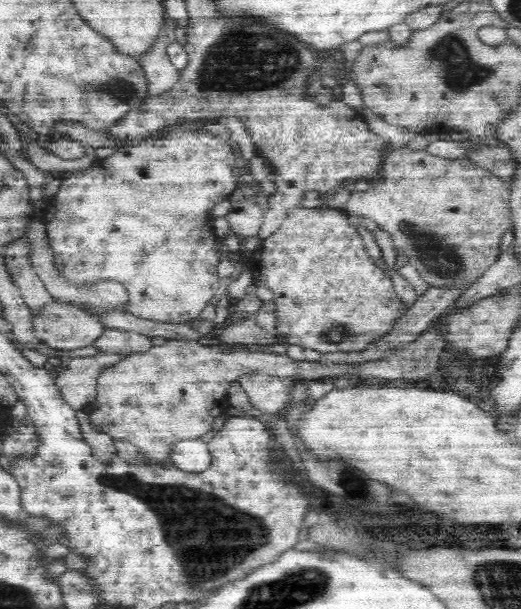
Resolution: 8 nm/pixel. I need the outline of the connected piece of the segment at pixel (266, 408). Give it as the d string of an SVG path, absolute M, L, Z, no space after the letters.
M264 373L242 375L237 382L247 393L257 415L272 416L289 408L291 401L290 382Z

